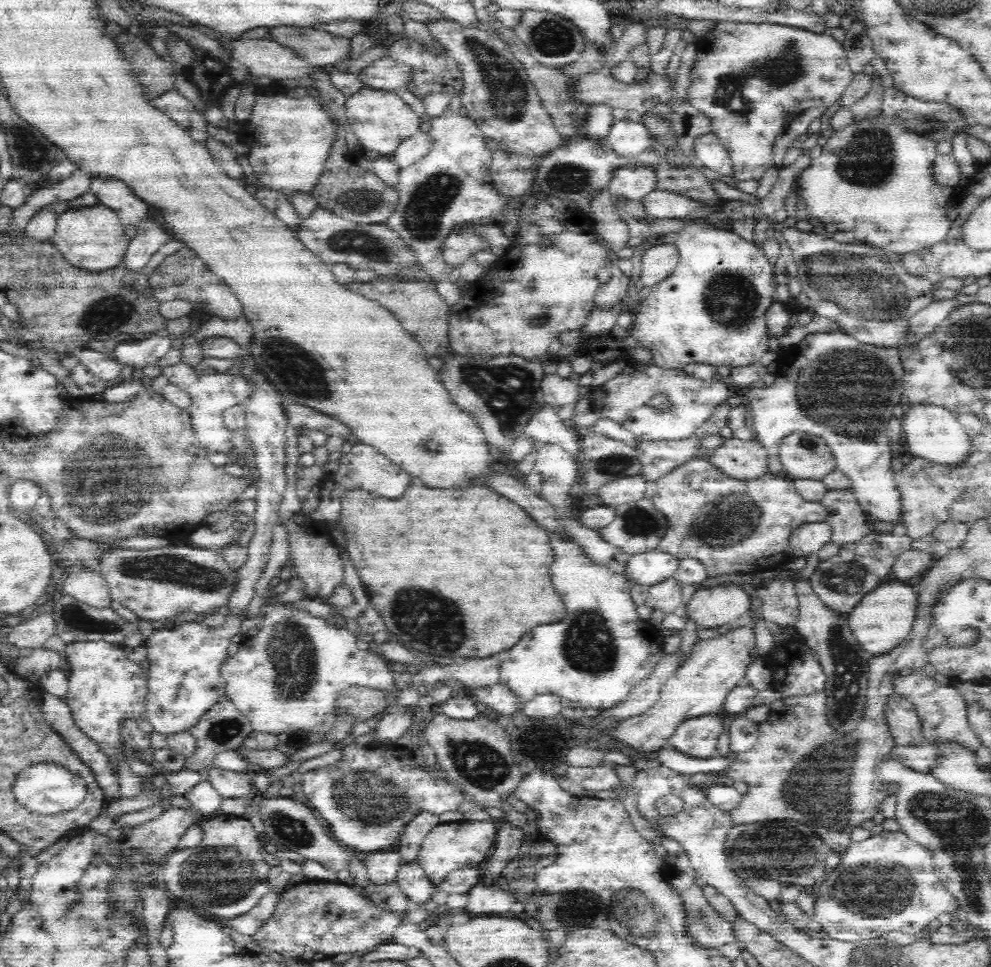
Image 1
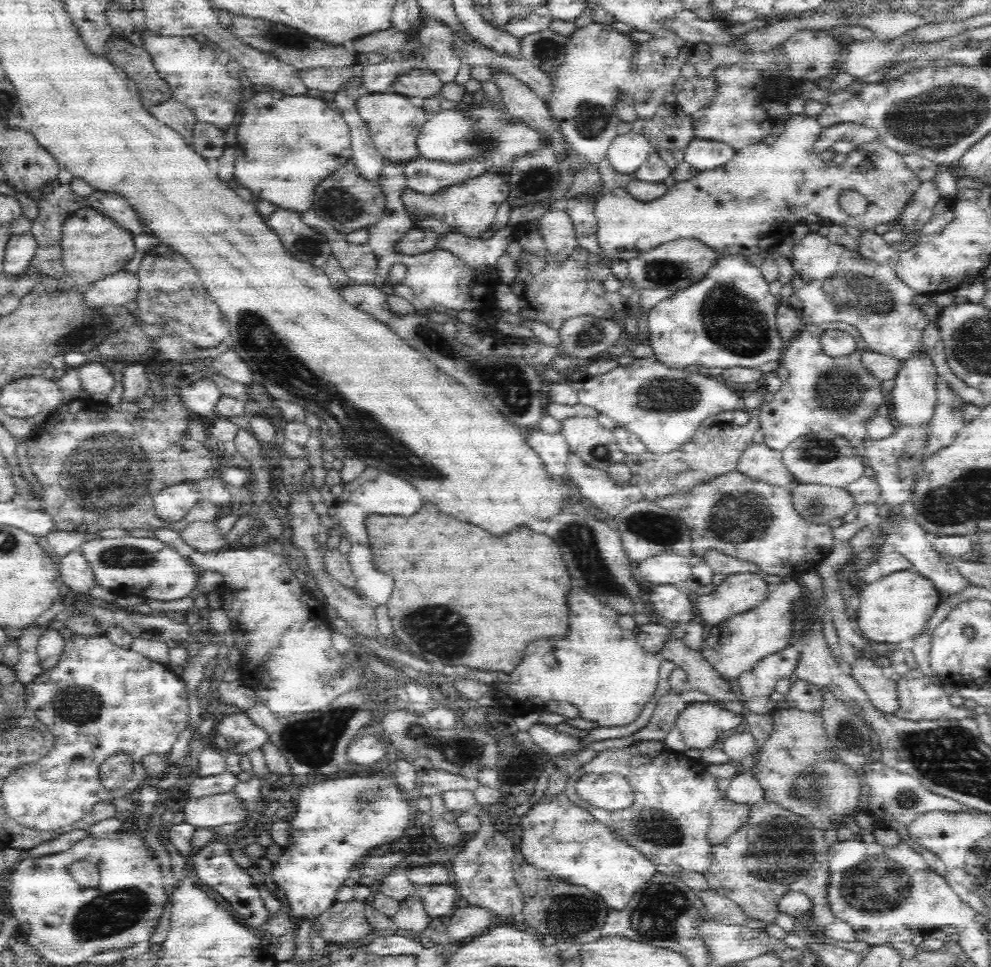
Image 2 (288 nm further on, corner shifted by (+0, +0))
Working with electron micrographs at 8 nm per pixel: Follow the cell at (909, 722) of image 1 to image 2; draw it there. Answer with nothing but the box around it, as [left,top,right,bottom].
[850,658,902,716]

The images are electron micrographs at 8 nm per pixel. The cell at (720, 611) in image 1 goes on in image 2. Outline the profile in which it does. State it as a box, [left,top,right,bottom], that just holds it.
[694,574,768,630]

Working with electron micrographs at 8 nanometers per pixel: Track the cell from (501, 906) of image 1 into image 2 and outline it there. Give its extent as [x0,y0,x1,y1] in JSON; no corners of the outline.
[448,904,494,944]

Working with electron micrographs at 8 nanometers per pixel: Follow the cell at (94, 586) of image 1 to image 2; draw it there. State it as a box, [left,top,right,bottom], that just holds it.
[60,550,98,596]

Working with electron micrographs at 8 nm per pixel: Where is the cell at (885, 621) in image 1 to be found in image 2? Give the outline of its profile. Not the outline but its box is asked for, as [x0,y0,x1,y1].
[856,570,940,644]

